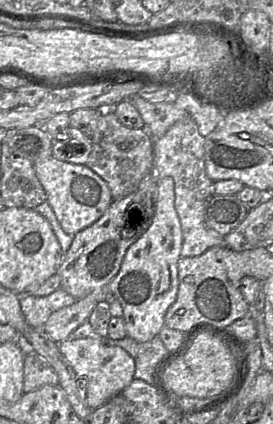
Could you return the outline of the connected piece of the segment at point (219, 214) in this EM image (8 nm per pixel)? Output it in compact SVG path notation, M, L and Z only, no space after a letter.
M212 195L206 202L205 226L226 236L233 231L246 217L249 209L238 197L232 195Z

